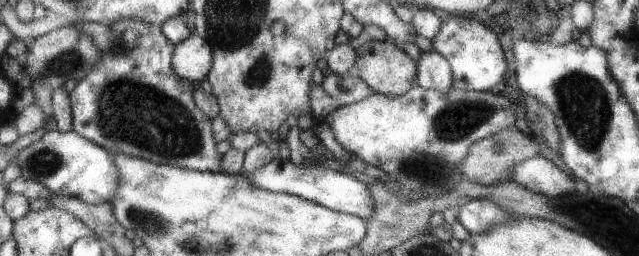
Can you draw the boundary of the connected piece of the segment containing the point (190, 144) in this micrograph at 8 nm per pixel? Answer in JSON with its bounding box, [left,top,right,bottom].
[69,19,224,172]

